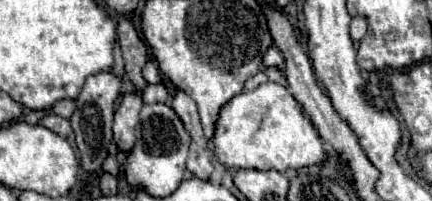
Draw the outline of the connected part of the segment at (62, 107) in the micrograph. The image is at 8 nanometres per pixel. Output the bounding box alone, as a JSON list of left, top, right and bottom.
[53,99,75,119]

